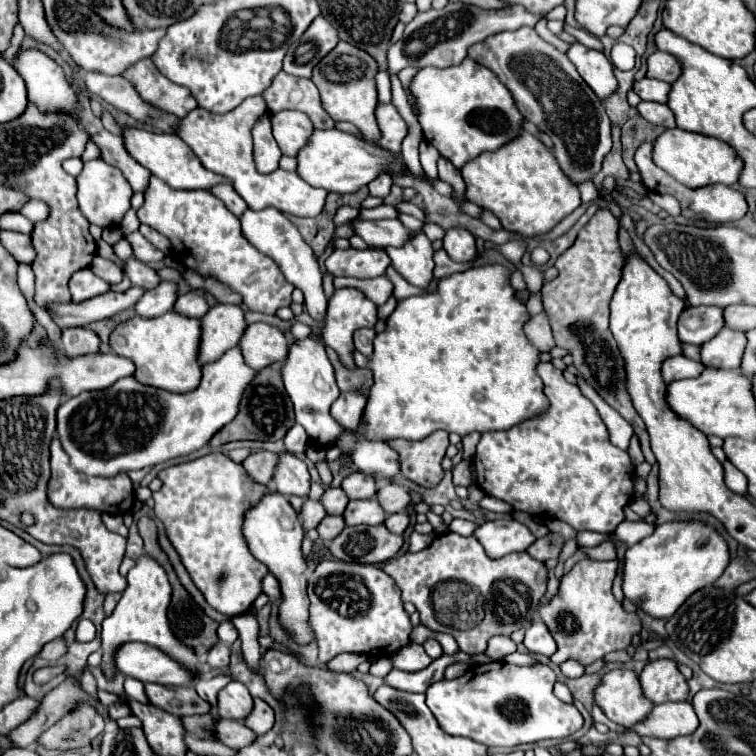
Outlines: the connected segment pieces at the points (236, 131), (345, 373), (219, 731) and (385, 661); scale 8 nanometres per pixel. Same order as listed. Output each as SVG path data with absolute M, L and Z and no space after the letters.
M262 96L246 98L238 108L226 114L210 114L204 108L194 108L186 118L182 118L178 136L192 148L192 152L200 158L204 168L230 178L234 184L234 190L240 192L240 196L246 200L250 208L262 210L262 208L272 206L284 214L314 218L324 210L326 196L328 196L326 190L306 184L302 178L296 176L296 172L260 174L254 168L250 130L266 112L268 108Z
M326 346L326 352L328 352L328 358L336 370L336 382L338 382L338 388L342 392L348 392L348 390L354 390L354 388L362 388L362 390L368 390L372 386L372 372L368 368L346 368L340 360L338 360L338 354Z
M218 718L214 722L214 736L218 742L234 750L250 744L256 738L254 732L250 732L240 720L226 720L226 718Z
M380 657L377 662L372 664L369 673L379 677L385 677L393 668L390 657Z

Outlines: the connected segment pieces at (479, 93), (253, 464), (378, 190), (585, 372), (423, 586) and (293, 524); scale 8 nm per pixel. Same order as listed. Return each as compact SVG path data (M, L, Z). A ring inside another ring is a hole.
M464 58L462 64L450 68L422 68L414 76L410 92L420 108L418 122L424 140L458 170L482 152L494 152L518 138L526 120L518 110L514 96L504 88L498 76L470 58Z
M254 452L242 462L246 474L258 484L268 484L270 482L270 476L274 472L274 464L276 464L276 454L274 452Z
M382 172L382 176L378 176L376 180L372 180L372 182L368 184L370 194L372 194L372 196L382 196L382 198L388 196L390 186L392 186L392 178L390 178L386 172Z
M598 208L592 220L580 230L576 242L556 260L558 276L542 286L542 304L550 320L552 336L556 346L570 352L574 368L584 376L584 380L596 388L596 392L606 400L624 420L634 428L642 444L646 462L654 462L654 454L648 444L648 432L642 418L632 406L630 394L626 390L626 370L622 354L616 346L616 340L608 328L608 310L612 294L620 282L620 268L624 264L622 250L616 240L618 222L608 208Z
M454 532L438 534L428 548L416 554L402 554L402 556L390 558L384 564L384 572L390 574L396 586L402 590L402 600L412 602L416 606L416 610L420 612L422 624L426 624L430 630L452 634L460 650L468 654L482 654L492 636L498 636L498 634L510 636L512 632L526 628L528 610L530 610L530 622L532 622L538 610L538 602L546 594L546 580L548 580L546 566L530 558L526 552L492 560L484 554L480 544L472 540L472 536L464 538ZM444 580L460 580L480 590L484 598L484 620L480 624L476 624L470 630L456 630L456 628L442 626L436 620L434 608L432 608L432 588Z
M276 490L266 492L252 508L244 514L242 532L246 538L246 544L256 560L266 564L266 568L278 578L282 588L282 604L280 604L280 622L284 628L290 630L294 640L298 644L308 644L314 640L314 634L310 632L310 626L306 626L308 616L308 596L306 596L306 578L302 576L306 570L306 560L302 556L302 538L304 530L298 520L298 512L290 506L288 498Z

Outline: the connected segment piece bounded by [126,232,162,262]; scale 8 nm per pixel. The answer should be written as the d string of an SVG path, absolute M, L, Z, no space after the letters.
M140 232L128 234L126 238L134 248L134 258L138 258L142 262L158 262L158 260L162 260L162 250L152 246Z

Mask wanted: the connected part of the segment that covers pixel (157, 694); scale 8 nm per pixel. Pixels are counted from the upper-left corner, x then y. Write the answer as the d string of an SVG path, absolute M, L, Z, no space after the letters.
M144 684L150 704L162 708L174 716L196 716L208 712L208 702L204 702L192 686L162 686Z

